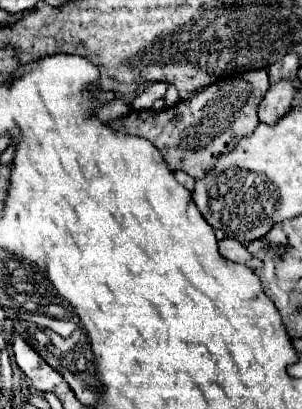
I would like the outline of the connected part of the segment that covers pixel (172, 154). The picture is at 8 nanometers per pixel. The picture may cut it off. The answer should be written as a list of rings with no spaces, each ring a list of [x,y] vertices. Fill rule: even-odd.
[[[250,70],[216,84],[218,86],[196,90],[190,98],[180,100],[162,112],[132,110],[126,116],[108,122],[108,126],[124,134],[150,140],[160,150],[172,172],[182,170],[196,180],[204,178],[206,172],[216,166],[222,152],[234,150],[238,138],[254,132],[254,126],[258,126],[258,104],[270,86],[266,70]]]

